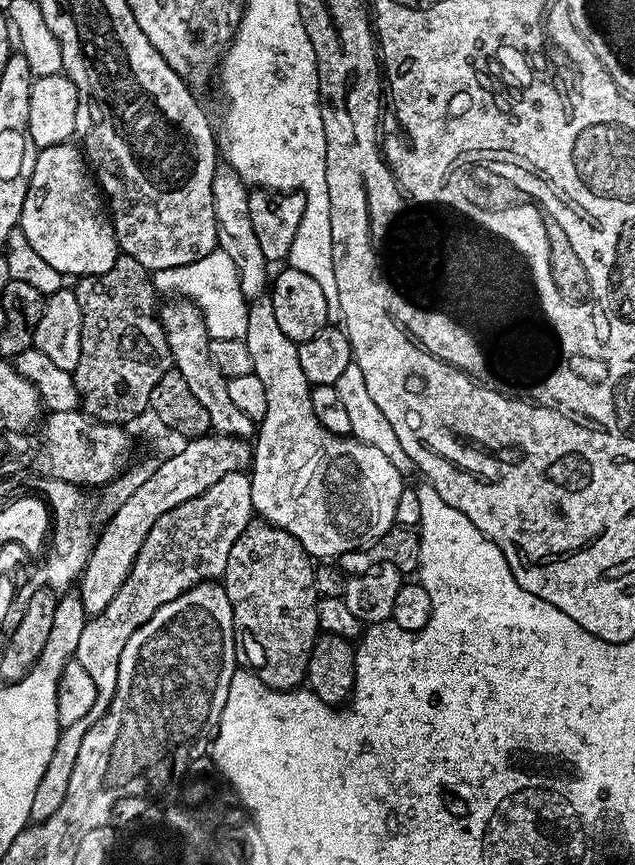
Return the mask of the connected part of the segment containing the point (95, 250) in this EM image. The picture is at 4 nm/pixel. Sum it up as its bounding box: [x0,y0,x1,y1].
[18,143,118,277]

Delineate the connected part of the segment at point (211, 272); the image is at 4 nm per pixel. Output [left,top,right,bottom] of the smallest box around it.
[151,246,249,340]

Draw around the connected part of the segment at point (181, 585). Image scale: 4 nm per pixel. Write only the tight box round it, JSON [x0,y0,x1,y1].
[30,471,253,821]

